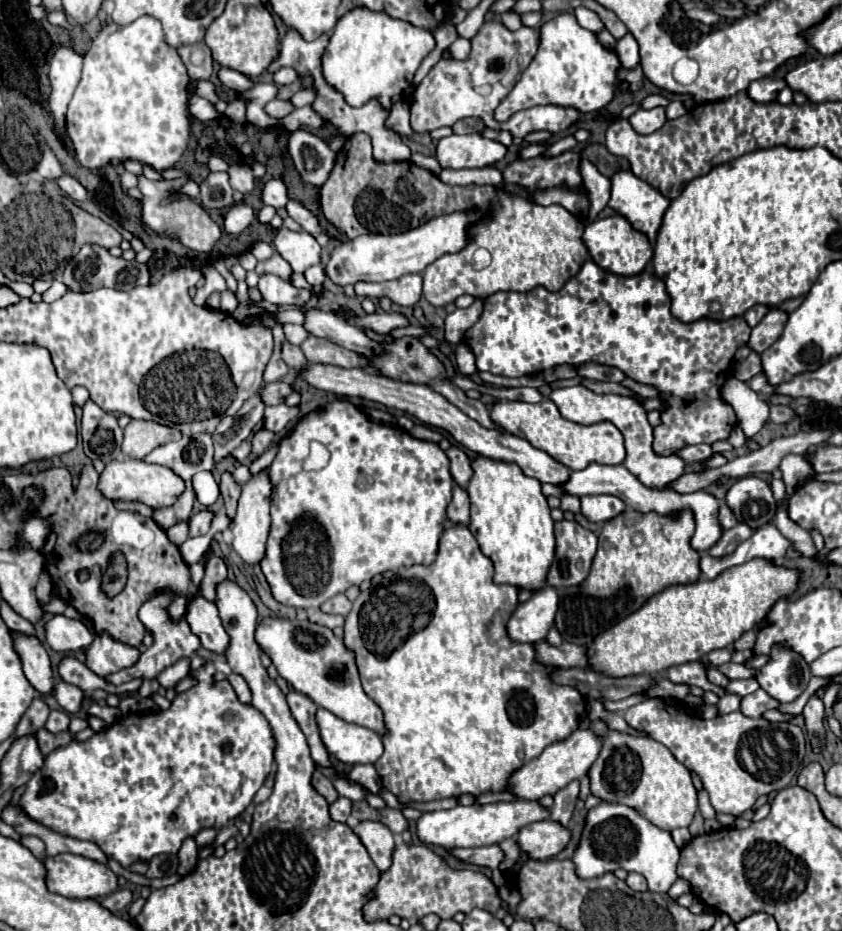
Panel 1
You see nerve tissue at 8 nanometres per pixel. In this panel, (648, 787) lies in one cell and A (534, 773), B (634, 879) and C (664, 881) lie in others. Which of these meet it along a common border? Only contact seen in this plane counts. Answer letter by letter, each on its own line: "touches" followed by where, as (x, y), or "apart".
A: touches (597, 756)
B: apart
C: touches (638, 812)

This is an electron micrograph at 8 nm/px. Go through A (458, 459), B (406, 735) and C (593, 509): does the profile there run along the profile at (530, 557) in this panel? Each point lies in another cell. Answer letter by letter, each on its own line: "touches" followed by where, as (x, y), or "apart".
A: touches (472, 474)
B: touches (492, 561)
C: apart

